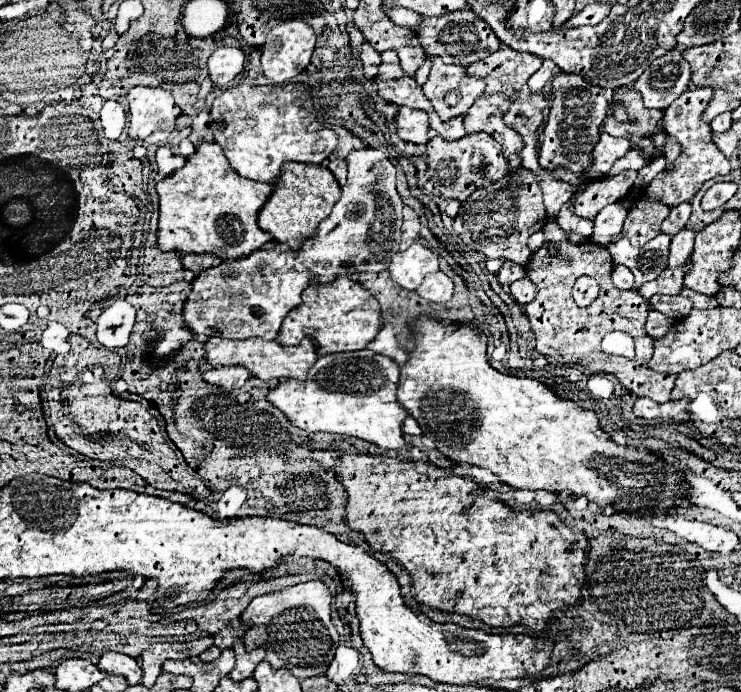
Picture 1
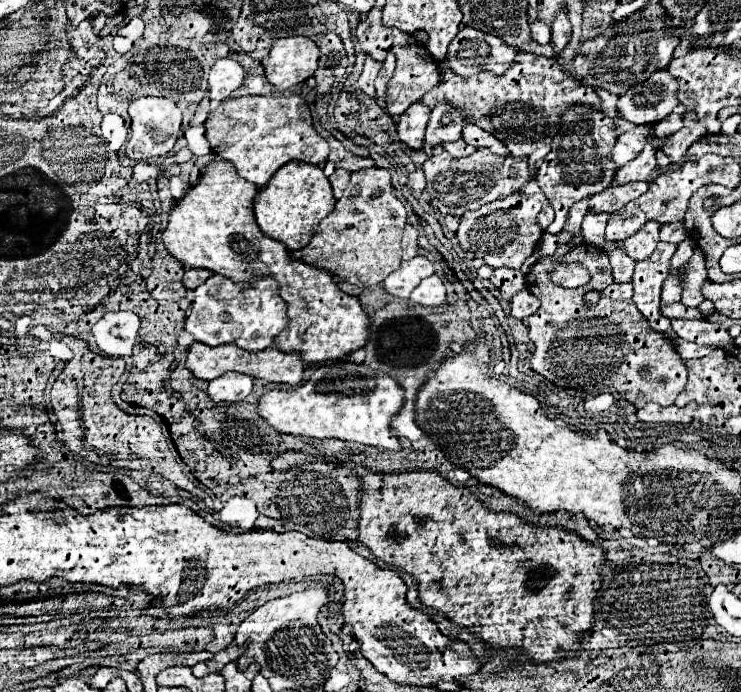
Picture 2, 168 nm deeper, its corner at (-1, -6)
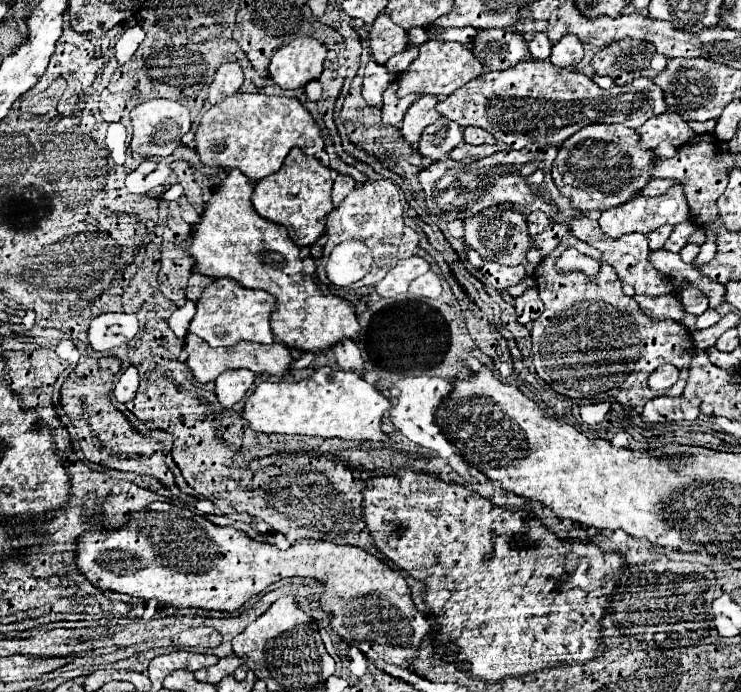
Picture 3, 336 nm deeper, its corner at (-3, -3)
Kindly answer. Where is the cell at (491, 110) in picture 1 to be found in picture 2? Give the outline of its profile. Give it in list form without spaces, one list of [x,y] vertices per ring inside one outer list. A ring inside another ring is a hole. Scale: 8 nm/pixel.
[[[464,124],[462,138],[464,138],[464,142],[468,142],[474,148],[490,148],[492,154],[500,154],[500,156],[508,156],[510,154],[508,148],[500,140],[496,140],[494,136],[490,136],[488,132],[484,132],[476,124]]]

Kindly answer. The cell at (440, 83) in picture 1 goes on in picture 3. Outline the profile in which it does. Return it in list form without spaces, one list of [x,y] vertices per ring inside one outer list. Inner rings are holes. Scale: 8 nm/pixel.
[[[440,117],[434,125],[428,125],[422,133],[418,151],[424,157],[430,157],[432,161],[448,157],[450,149],[460,145],[464,141],[462,127],[446,117]]]

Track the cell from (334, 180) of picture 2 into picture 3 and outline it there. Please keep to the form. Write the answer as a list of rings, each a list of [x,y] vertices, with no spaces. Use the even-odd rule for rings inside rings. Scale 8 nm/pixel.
[[[336,175],[334,179],[334,189],[332,189],[332,203],[334,207],[338,207],[342,203],[342,199],[354,189],[356,181],[350,175]]]

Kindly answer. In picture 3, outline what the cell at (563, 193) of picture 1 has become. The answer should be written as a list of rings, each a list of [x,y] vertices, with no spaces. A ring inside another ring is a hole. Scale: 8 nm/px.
[[[530,59],[506,71],[486,71],[478,75],[462,85],[462,89],[440,99],[436,111],[460,127],[474,125],[492,133],[510,149],[524,149],[528,143],[560,147],[562,141],[590,123],[622,123],[636,129],[646,119],[666,113],[668,105],[662,89],[652,79],[640,77],[630,85],[604,91],[580,71]]]

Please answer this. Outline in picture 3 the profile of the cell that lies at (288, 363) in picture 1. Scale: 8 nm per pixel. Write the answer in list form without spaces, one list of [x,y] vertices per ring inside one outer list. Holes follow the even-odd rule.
[[[188,333],[186,335],[186,353],[188,353],[188,367],[192,371],[192,375],[196,377],[198,383],[208,383],[208,381],[216,381],[216,377],[224,371],[230,371],[230,369],[250,369],[254,371],[256,375],[260,373],[268,373],[268,375],[276,375],[276,377],[284,377],[288,371],[290,371],[290,365],[292,365],[292,355],[290,355],[290,349],[282,343],[270,343],[270,345],[260,345],[260,343],[238,343],[234,347],[208,347],[206,341],[202,341],[198,335],[192,335]]]

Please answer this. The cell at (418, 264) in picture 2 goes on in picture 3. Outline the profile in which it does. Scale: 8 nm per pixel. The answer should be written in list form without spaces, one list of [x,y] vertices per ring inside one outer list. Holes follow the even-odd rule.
[[[414,255],[410,259],[398,261],[398,265],[394,269],[390,269],[388,275],[380,283],[376,283],[376,291],[382,297],[394,297],[394,295],[406,293],[410,281],[420,277],[426,271],[430,271],[430,263],[424,257]]]

